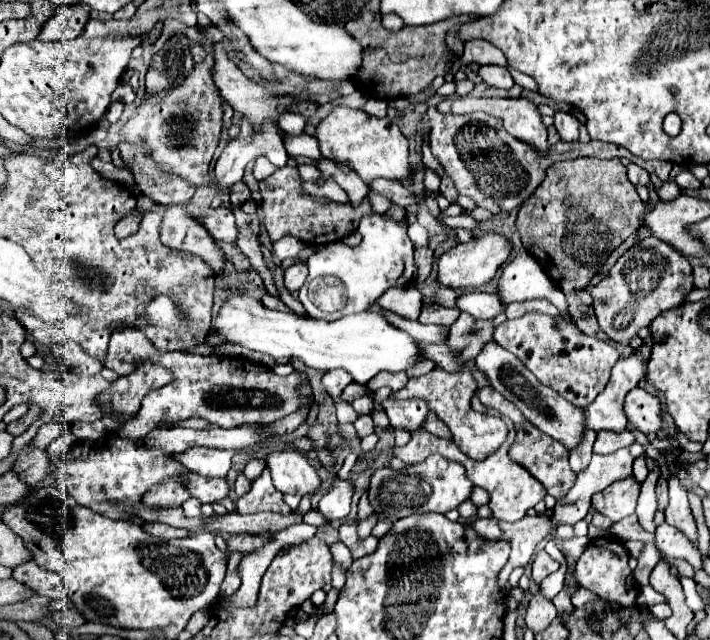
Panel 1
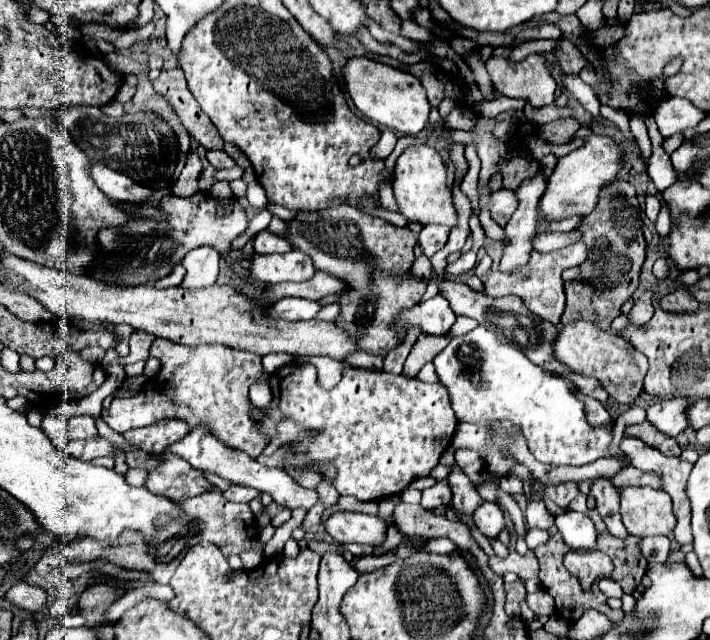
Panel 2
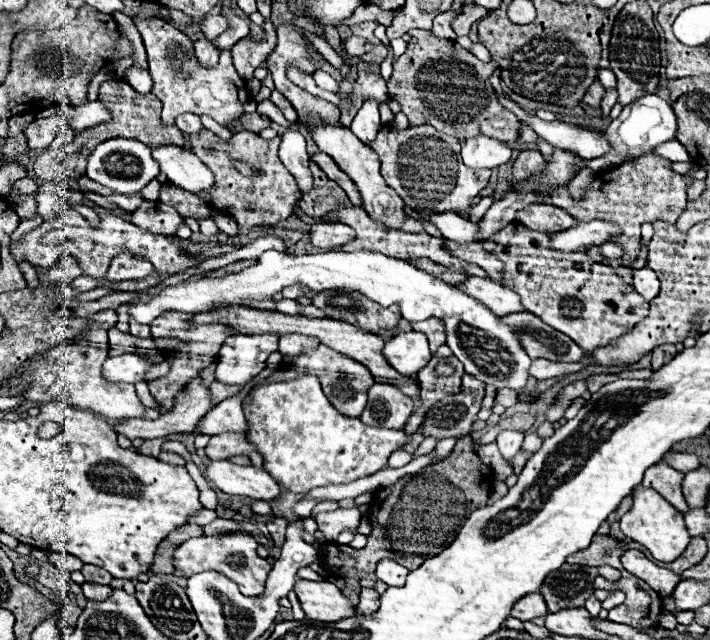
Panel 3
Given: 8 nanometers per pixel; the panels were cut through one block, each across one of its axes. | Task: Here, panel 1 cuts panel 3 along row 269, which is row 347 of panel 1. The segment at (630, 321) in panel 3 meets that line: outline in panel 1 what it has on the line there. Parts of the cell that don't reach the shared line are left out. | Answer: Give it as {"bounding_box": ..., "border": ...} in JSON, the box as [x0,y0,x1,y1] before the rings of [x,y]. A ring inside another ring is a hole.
{"bounding_box":[494,314,620,406],"border":[[[528,314],[522,318],[504,320],[494,330],[494,342],[516,354],[516,358],[520,358],[544,386],[550,386],[574,406],[590,404],[604,390],[610,370],[620,358],[620,352],[612,344],[584,336],[566,324],[562,316]]]}

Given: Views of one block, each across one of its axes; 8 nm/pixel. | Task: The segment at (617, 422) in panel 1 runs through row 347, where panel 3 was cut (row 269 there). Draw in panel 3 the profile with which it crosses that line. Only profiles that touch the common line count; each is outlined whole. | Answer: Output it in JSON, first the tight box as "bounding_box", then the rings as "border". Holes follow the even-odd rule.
{"bounding_box":[632,266,660,300],"border":[[[648,266],[646,268],[640,268],[634,276],[632,276],[632,286],[636,292],[640,292],[644,296],[644,300],[654,300],[660,292],[660,280],[656,276],[654,270],[650,270]]]}

